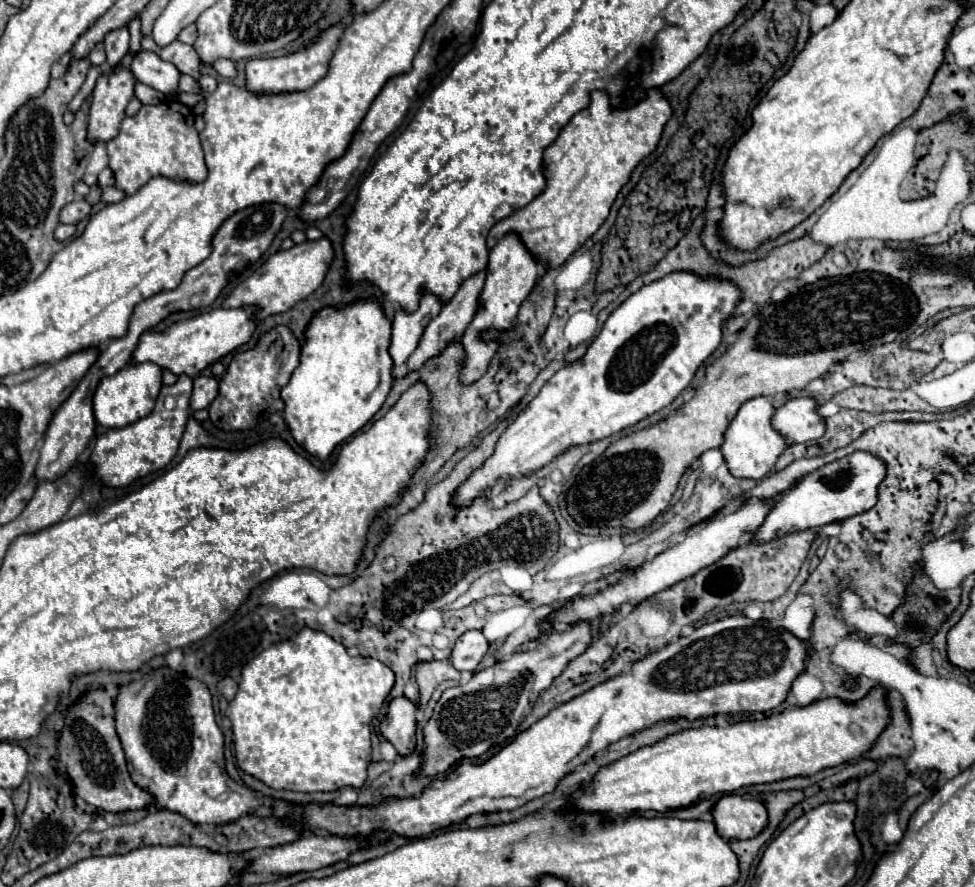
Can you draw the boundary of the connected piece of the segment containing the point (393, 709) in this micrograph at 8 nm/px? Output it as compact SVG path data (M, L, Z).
M392 698L380 724L382 736L398 750L400 756L408 756L416 748L416 710L416 704L408 698Z

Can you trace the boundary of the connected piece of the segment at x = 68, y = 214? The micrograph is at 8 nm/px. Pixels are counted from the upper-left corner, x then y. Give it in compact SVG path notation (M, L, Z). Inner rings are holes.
M74 200L60 210L60 224L78 224L90 214L90 204L86 200Z

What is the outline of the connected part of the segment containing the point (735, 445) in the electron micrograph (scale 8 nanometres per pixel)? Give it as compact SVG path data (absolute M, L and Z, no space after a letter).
M750 398L740 406L734 420L730 422L728 430L724 432L724 442L720 446L720 452L728 464L728 470L736 478L754 478L760 480L768 474L768 470L774 466L778 456L784 452L788 442L770 426L770 416L774 408L768 402L768 398Z

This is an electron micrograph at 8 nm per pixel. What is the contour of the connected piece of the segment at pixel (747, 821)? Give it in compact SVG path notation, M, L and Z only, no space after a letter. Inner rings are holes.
M726 794L712 812L716 830L726 840L756 838L768 826L768 812L760 800Z

